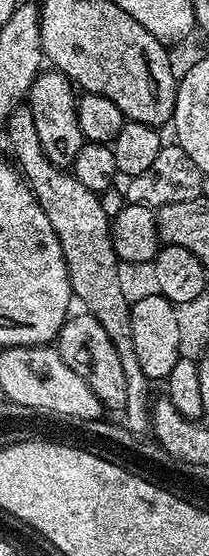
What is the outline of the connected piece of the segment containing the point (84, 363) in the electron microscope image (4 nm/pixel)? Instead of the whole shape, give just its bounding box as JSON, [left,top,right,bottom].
[57,312,125,410]

